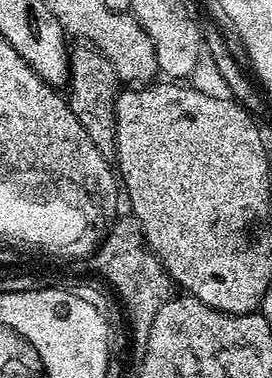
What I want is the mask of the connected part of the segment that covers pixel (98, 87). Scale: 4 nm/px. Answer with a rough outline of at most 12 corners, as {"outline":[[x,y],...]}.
{"outline":[[92,47],[69,55],[67,100],[108,158],[117,152],[119,82]]}

